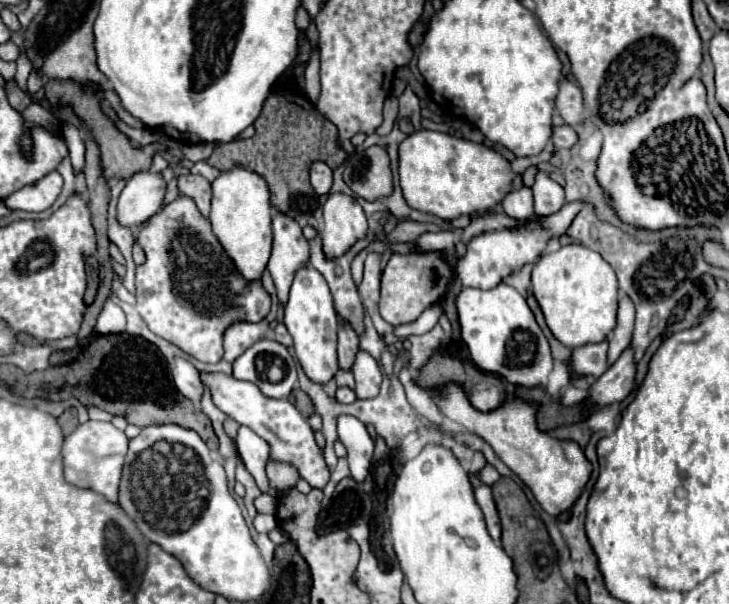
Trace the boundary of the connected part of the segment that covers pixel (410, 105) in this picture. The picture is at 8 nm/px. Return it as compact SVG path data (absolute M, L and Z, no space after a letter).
M406 87L406 91L400 95L400 117L410 117L412 123L416 125L416 129L422 129L422 117L420 117L420 99L412 93L410 87Z

